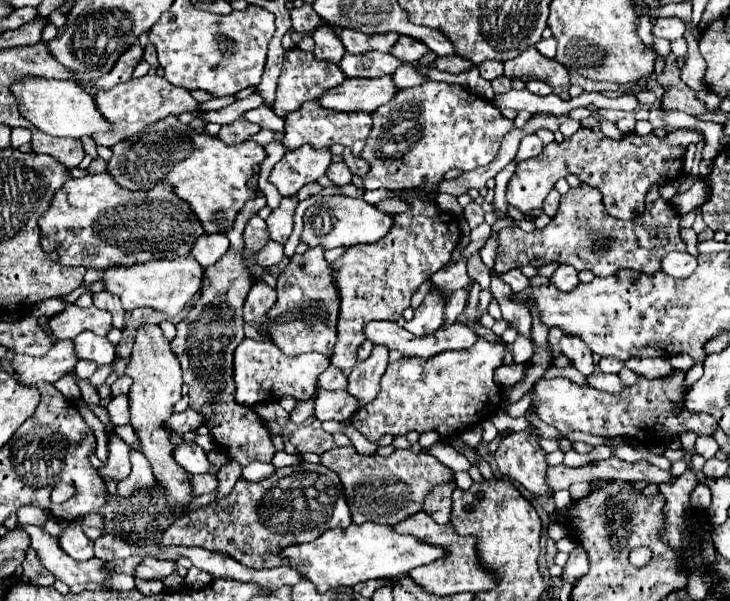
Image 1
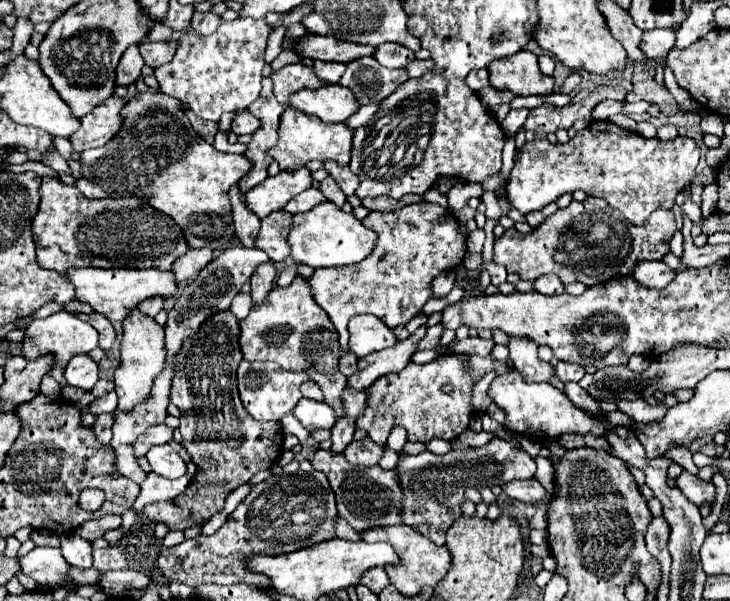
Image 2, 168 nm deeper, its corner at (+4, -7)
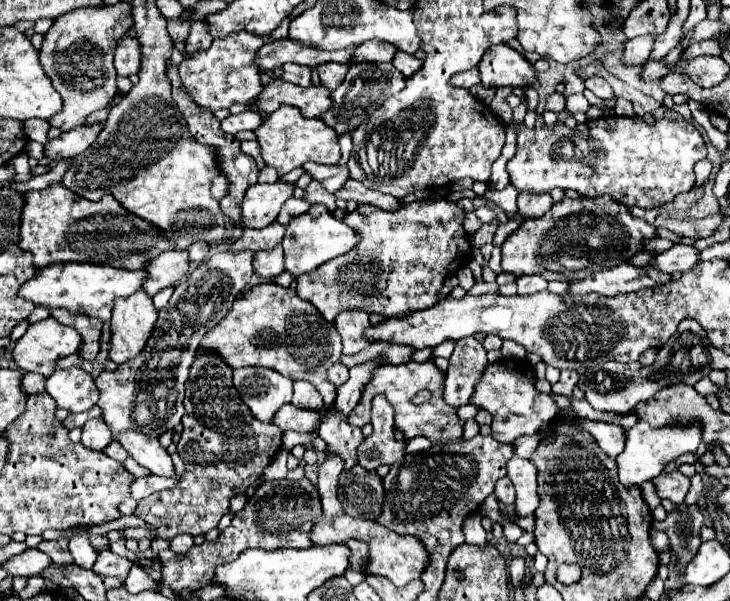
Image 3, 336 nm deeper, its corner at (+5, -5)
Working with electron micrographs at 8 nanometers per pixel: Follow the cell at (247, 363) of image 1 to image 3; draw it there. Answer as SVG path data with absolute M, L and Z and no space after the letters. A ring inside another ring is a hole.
M266 367L236 369L234 387L260 421L272 421L272 415L292 399L292 379Z

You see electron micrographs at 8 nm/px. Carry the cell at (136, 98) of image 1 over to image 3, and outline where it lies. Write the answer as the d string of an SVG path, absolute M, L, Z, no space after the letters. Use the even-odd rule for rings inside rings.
M92 123L92 125L80 125L80 127L74 127L72 131L66 131L62 133L58 139L52 139L48 141L46 145L46 155L52 157L52 159L64 159L64 157L74 157L78 153L82 153L84 149L88 149L96 137L100 135L104 123Z

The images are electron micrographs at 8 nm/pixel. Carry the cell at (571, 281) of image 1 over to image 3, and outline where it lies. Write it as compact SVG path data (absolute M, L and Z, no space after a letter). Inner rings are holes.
M528 275L516 281L518 283L518 293L520 295L530 295L530 293L538 293L548 289L548 283L540 277L540 275Z

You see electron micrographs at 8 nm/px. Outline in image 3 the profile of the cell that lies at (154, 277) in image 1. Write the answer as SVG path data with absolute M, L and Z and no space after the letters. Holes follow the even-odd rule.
M54 263L40 269L40 273L34 279L26 281L20 287L20 297L36 305L46 305L50 309L64 307L72 313L84 313L98 317L102 321L110 321L114 299L130 297L132 293L142 289L146 277L148 277L146 269L128 271L128 269L116 269L116 267L92 265L92 263Z

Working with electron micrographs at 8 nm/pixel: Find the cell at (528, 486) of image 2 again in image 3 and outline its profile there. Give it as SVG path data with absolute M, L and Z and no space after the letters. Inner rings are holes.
M502 477L498 483L496 483L496 489L494 489L494 495L498 497L498 501L510 505L516 501L516 491L512 487L512 481L510 477Z

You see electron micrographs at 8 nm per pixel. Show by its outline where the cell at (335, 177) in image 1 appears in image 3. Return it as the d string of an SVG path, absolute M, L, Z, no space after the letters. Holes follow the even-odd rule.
M312 181L312 183L306 187L304 199L308 199L310 203L322 203L322 205L326 205L330 211L336 211L336 195L330 193L330 191L324 191L324 187L320 187L320 183L316 183L316 181Z

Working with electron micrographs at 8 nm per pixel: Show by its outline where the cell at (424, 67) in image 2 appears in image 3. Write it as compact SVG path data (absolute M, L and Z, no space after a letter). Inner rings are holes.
M398 51L396 57L394 57L394 61L392 61L392 65L394 65L404 77L412 77L412 75L422 67L422 61L416 59L414 55L408 55L408 53L404 53L404 51Z

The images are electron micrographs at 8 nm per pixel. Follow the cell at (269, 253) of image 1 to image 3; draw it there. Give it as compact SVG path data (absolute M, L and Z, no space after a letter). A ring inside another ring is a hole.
M220 251L200 263L188 279L184 279L172 293L164 309L158 311L158 321L144 351L120 365L114 373L102 371L96 377L100 389L102 419L116 431L140 431L144 435L160 437L164 431L174 429L184 415L184 381L188 379L190 365L198 351L200 339L228 315L238 293L252 277L254 251Z

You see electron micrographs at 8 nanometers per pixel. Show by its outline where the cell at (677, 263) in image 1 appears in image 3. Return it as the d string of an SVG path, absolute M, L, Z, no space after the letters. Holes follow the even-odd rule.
M622 263L614 269L600 271L590 275L588 279L582 279L580 283L570 285L572 295L586 295L586 293L598 293L598 295L616 295L616 293L632 293L642 291L648 287L662 285L671 280L668 273L656 271L656 267L636 267Z

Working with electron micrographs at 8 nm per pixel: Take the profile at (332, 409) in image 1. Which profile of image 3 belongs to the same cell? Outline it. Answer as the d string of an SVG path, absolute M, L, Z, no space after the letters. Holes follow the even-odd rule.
M286 403L274 417L274 423L280 429L292 431L314 431L320 425L320 411L304 411L292 403Z

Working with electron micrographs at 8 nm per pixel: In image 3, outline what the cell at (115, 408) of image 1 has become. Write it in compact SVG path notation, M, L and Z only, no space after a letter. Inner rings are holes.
M90 419L90 421L82 427L82 443L84 443L88 449L102 451L110 441L112 441L112 433L110 433L108 425L106 425L102 419Z

